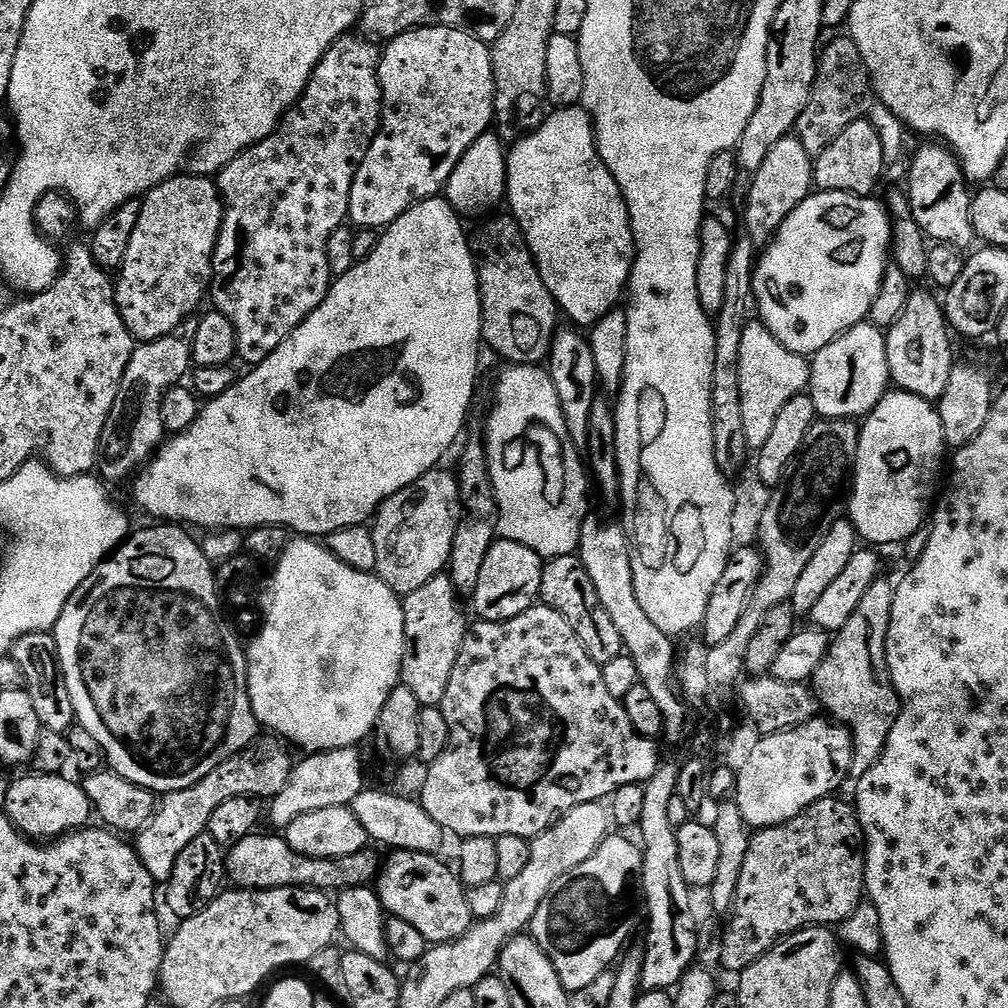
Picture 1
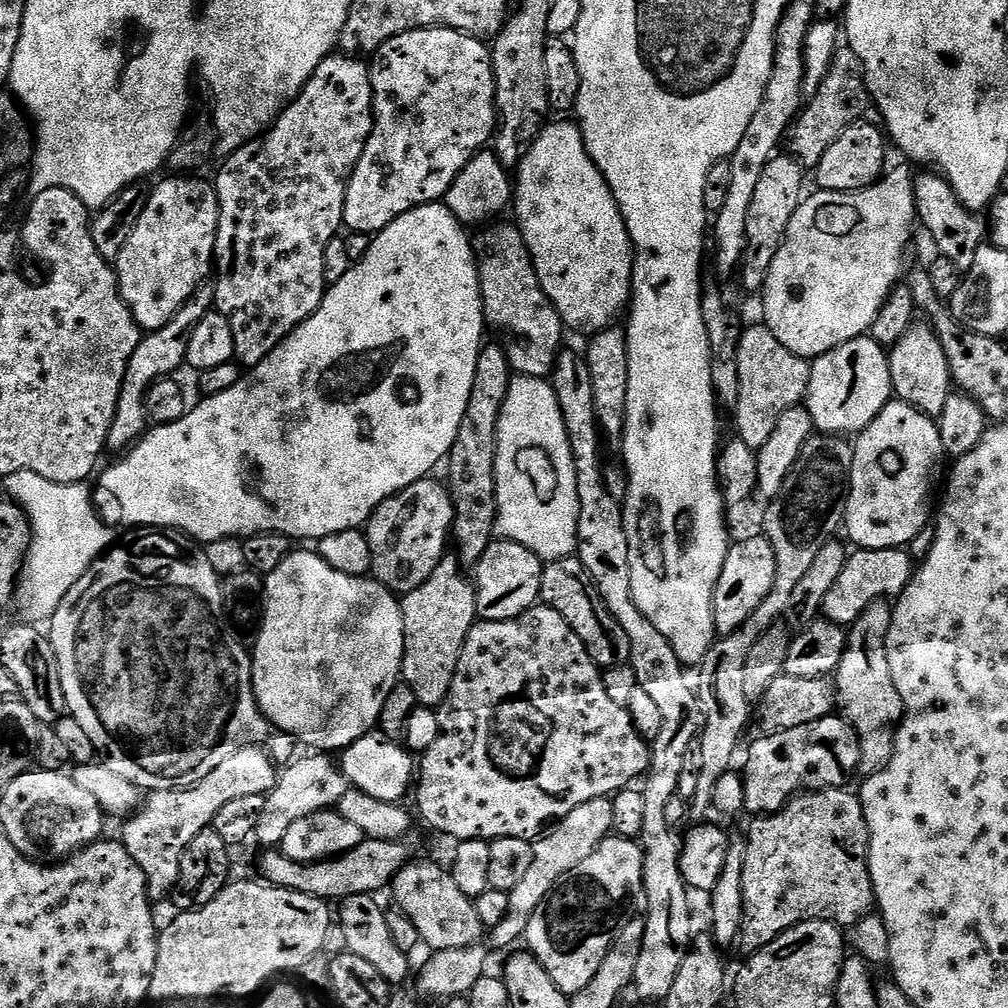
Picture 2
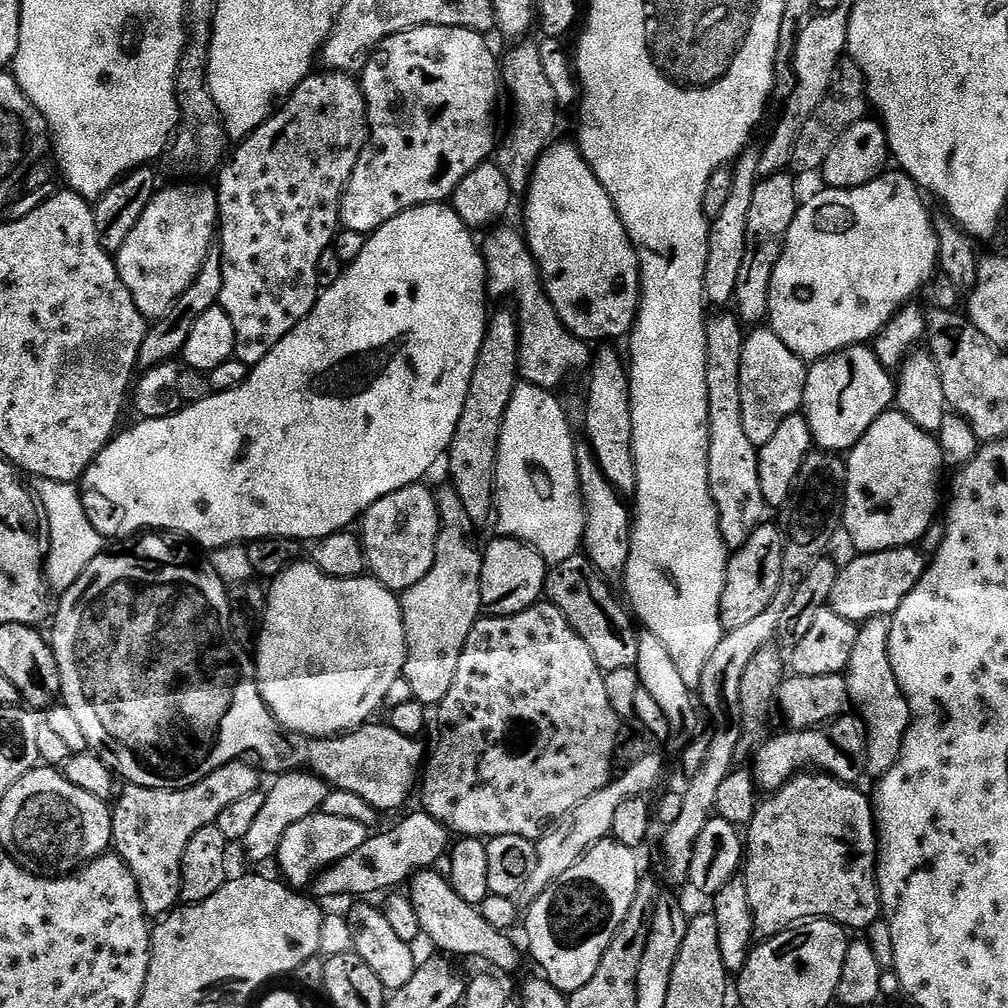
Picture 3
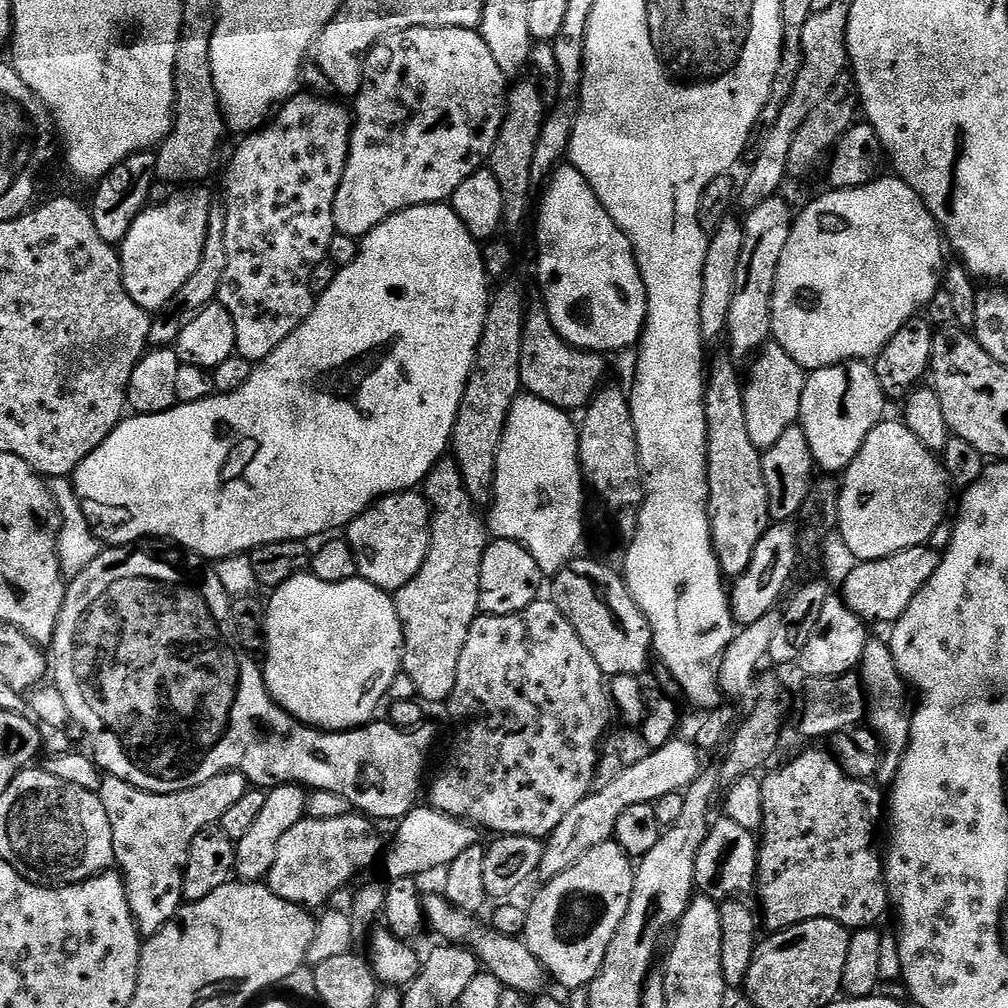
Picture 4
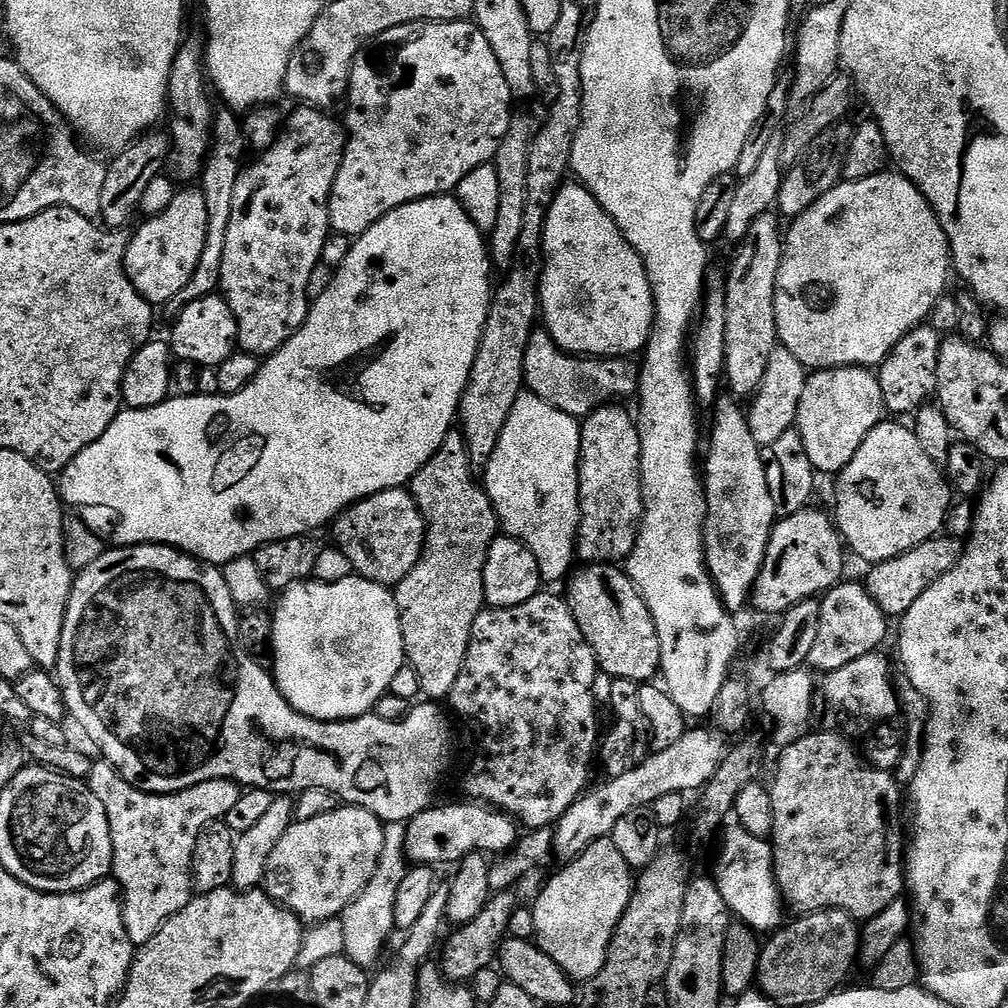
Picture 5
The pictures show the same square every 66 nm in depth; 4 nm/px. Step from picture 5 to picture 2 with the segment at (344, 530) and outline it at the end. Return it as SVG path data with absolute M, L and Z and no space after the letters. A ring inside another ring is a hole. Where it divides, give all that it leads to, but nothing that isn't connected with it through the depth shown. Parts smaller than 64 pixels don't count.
M425 478L406 486L396 496L386 498L372 511L366 531L372 555L371 575L393 594L403 594L422 586L449 547L456 511L452 495L436 478Z

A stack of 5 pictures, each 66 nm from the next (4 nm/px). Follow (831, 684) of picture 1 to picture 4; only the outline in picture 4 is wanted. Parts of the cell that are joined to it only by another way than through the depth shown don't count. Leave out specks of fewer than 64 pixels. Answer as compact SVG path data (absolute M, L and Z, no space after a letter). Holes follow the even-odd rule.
M876 638L869 639L864 653L860 658L858 669L861 684L867 699L870 701L870 711L866 720L873 732L880 739L882 755L880 768L876 771L874 780L877 785L891 785L892 779L898 774L902 758L910 746L910 730L912 729L912 714L914 704L908 701L909 685L906 683L899 670L896 669L894 654L887 643L884 644Z

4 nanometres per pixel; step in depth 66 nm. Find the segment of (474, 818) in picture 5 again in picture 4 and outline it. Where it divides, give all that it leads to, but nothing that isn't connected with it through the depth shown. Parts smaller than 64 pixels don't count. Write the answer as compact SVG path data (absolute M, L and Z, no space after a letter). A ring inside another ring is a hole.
M417 806L410 809L395 828L396 833L393 834L392 841L389 844L387 841L382 852L384 872L388 875L389 881L407 876L421 878L420 876L434 871L435 868L444 870L454 862L458 854L478 843L477 829L468 821L455 820L452 816L442 814L437 808L431 806L425 808Z

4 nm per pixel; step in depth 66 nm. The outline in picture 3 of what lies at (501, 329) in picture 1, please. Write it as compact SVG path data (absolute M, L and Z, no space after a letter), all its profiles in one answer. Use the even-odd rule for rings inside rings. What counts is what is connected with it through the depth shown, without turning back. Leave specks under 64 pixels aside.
M496 226L487 233L488 236L482 240L482 251L484 253L484 269L488 275L488 294L493 301L504 300L509 296L512 299L511 307L516 313L516 325L520 328L520 366L518 376L523 383L533 384L539 388L549 390L560 390L568 380L571 372L583 373L588 365L592 363L593 349L585 341L564 329L564 323L558 318L550 298L546 294L544 284L540 280L540 272L536 268L536 259L528 249L528 241L523 231L505 226Z

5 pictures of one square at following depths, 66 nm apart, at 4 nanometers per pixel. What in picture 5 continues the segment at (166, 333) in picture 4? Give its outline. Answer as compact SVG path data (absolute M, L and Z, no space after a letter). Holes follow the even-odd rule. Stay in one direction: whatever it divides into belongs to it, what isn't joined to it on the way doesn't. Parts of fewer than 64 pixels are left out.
M224 106L216 113L212 121L212 148L204 163L204 169L198 181L200 193L206 198L206 214L208 215L208 233L206 246L202 246L202 258L198 258L198 270L190 277L190 282L170 298L166 306L172 318L179 316L190 302L198 302L198 298L213 295L219 289L222 278L222 254L226 251L226 230L230 230L230 210L234 210L234 186L238 182L242 169L245 167L244 151L249 151L250 145L245 129L238 121L237 113Z

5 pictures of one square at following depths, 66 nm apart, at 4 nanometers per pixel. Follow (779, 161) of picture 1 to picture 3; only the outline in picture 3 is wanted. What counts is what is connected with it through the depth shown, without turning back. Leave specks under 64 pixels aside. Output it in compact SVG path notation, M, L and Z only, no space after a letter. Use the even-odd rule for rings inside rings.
M788 174L766 176L757 183L750 202L750 218L746 218L746 254L742 257L742 271L738 273L734 301L735 315L745 325L759 325L767 317L770 278L774 274L774 266L778 266L778 258L796 217L797 207L796 184Z

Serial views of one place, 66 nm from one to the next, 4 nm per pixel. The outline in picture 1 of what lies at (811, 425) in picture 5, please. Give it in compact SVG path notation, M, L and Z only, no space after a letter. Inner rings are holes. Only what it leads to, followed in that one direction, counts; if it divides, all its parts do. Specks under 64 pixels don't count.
M871 322L856 324L811 357L810 395L817 417L825 420L856 420L867 417L889 388L886 336Z

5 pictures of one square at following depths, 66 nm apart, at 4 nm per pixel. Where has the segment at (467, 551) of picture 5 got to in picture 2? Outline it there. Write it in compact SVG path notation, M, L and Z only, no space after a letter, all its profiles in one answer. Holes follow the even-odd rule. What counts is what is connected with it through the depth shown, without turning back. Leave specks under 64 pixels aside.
M445 554L434 566L434 574L422 582L414 590L403 593L400 600L400 613L402 614L402 626L404 627L404 657L400 674L403 683L410 690L414 690L414 698L417 705L425 708L439 709L441 702L452 685L452 679L458 666L458 658L462 654L462 646L470 634L470 630L478 623L476 615L476 590L471 579L466 577L465 569L461 567L455 555Z

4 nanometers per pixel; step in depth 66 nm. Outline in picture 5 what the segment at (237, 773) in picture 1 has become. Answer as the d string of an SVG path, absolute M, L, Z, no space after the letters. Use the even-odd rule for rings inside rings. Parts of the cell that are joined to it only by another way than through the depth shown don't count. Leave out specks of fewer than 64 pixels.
M103 758L97 759L95 763L93 763L86 783L88 789L98 797L98 802L102 802L102 806L106 806L106 818L110 822L110 842L112 843L112 876L119 887L120 898L124 905L126 934L130 938L130 942L133 946L145 944L146 942L150 942L150 938L154 938L154 934L158 934L160 927L162 927L169 918L181 912L182 909L192 901L194 895L192 886L192 855L194 854L194 846L209 824L223 821L225 817L227 817L230 809L234 807L234 802L238 802L242 791L241 785L237 784L234 780L211 780L210 782L198 782L198 786L190 786L181 792L165 792L163 794L158 792L143 792L142 790L138 790L133 784L127 784L126 781L120 777L119 772L116 771L116 767Z

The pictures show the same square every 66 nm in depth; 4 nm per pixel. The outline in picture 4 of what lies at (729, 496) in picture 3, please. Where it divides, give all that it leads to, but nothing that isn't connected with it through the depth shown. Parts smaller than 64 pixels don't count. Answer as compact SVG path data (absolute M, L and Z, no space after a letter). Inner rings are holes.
M731 355L716 356L707 361L704 382L704 409L708 427L708 517L712 527L712 548L720 563L720 571L725 577L740 576L750 566L754 546L770 526L768 514L768 491L764 477L764 462L761 449L750 442L746 431L746 406L744 405L744 385L742 374L736 370L737 361Z

